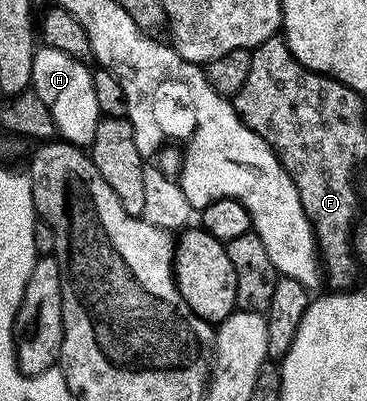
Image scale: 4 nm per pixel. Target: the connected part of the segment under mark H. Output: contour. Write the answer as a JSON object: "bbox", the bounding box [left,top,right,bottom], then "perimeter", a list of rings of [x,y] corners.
{"bbox":[31,44,101,147],"perimeter":[[[43,44],[33,56],[33,80],[31,89],[49,108],[53,116],[58,137],[64,142],[72,142],[74,146],[90,147],[93,136],[97,132],[97,124],[101,117],[99,111],[99,94],[95,91],[95,82],[84,63],[73,56],[65,56],[57,48]]]}

